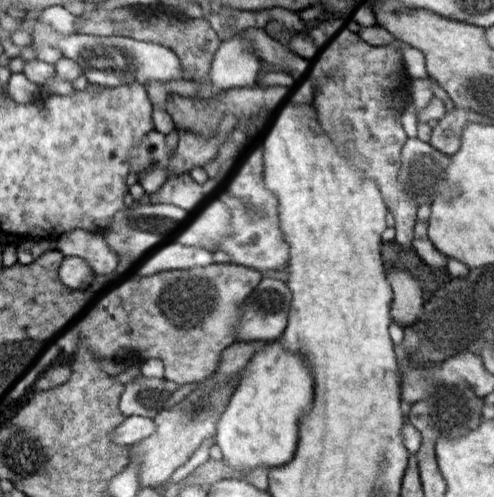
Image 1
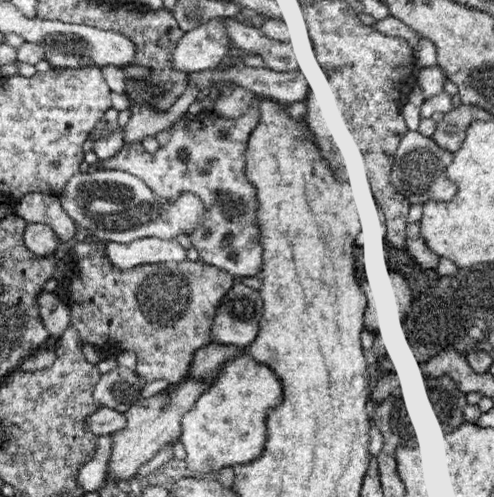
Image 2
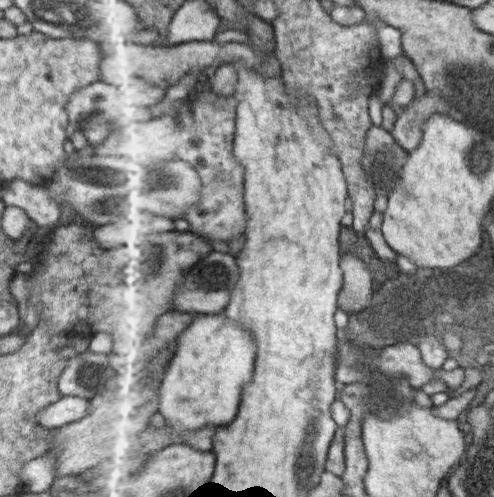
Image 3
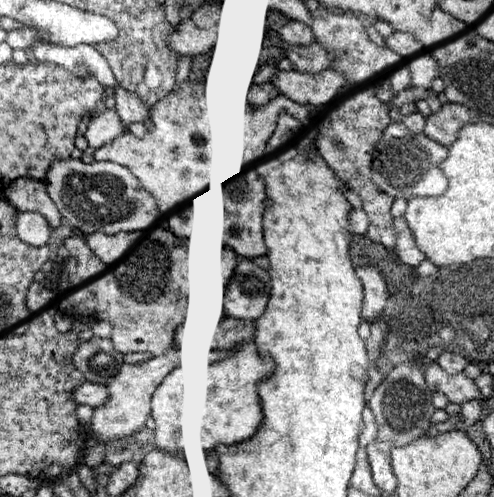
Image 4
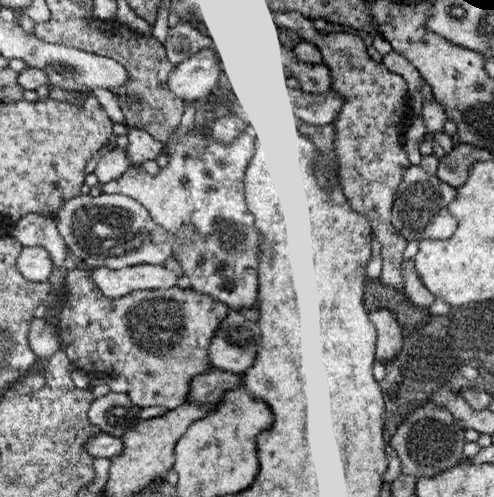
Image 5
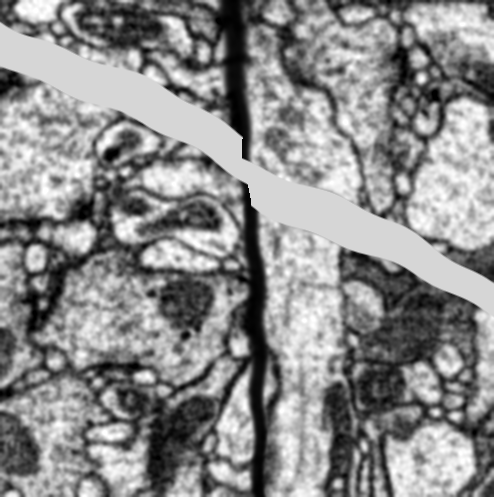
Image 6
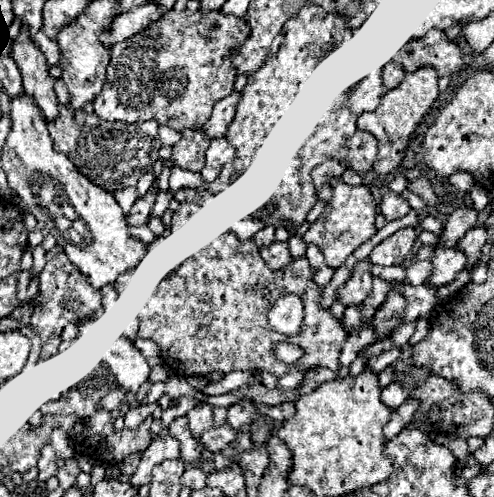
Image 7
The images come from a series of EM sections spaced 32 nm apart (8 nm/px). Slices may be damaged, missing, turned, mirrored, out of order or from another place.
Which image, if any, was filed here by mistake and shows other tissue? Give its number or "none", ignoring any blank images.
7

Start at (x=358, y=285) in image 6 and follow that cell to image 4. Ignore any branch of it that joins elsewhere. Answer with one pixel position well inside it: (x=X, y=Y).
(x=376, y=293)

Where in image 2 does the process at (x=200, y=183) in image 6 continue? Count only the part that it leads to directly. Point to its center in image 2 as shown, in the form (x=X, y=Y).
(x=206, y=157)

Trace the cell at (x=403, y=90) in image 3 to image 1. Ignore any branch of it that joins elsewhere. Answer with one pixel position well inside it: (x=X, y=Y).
(x=435, y=111)

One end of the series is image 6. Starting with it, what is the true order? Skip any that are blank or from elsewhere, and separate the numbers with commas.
6, 3, 1, 2, 5, 4

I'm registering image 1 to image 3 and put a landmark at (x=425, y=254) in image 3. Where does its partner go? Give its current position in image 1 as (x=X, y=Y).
(x=477, y=250)

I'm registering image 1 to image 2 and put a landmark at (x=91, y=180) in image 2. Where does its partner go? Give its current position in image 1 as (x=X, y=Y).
(x=136, y=214)

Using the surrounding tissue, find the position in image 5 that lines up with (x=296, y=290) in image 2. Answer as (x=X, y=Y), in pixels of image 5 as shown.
(x=294, y=319)

